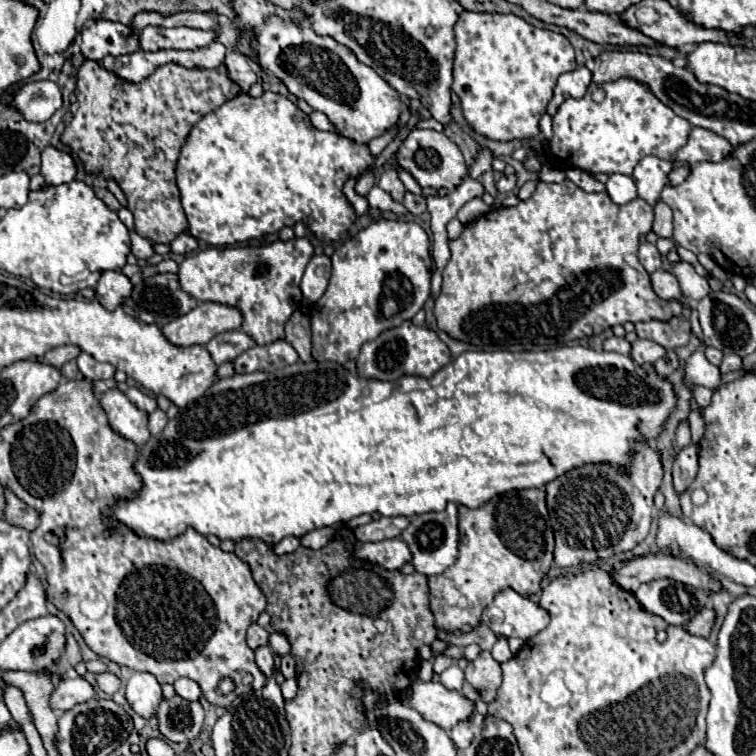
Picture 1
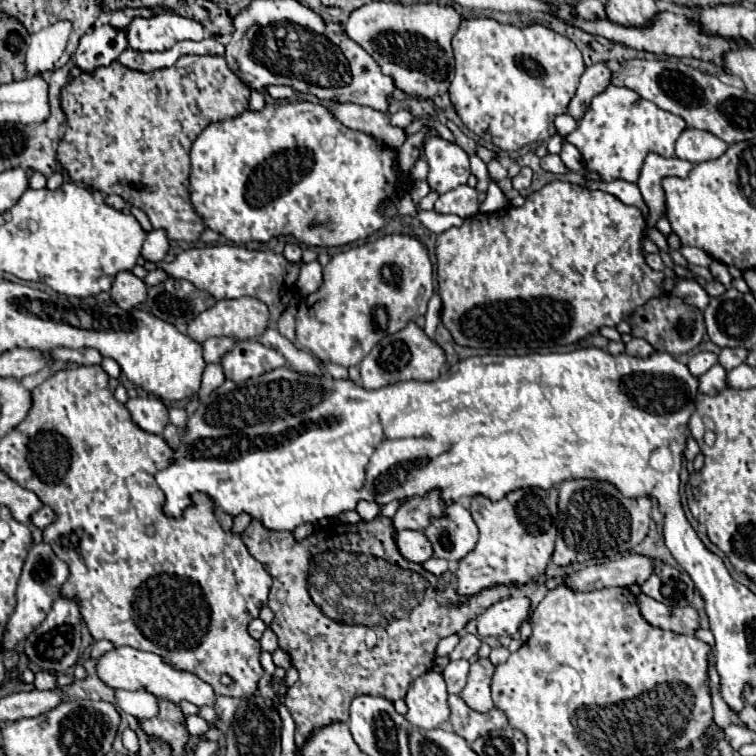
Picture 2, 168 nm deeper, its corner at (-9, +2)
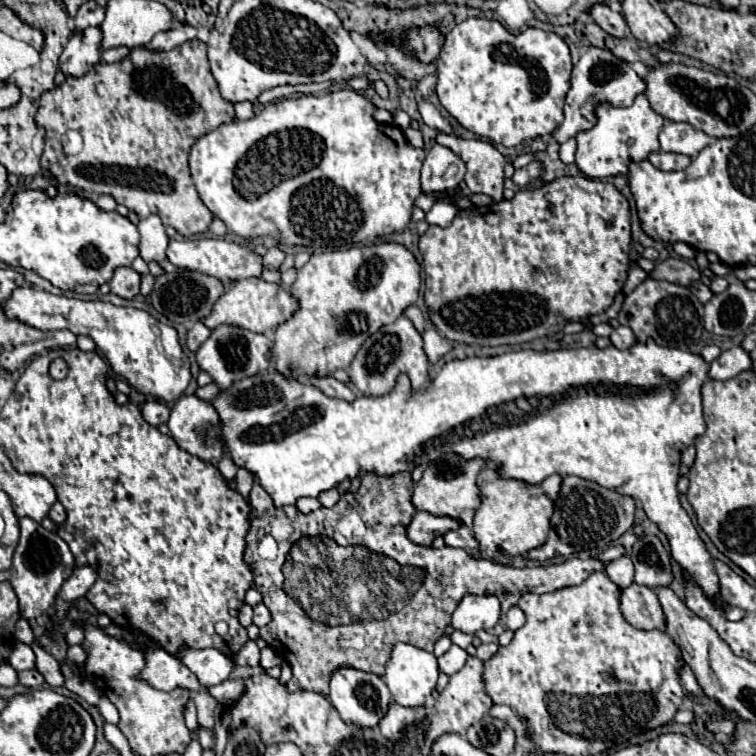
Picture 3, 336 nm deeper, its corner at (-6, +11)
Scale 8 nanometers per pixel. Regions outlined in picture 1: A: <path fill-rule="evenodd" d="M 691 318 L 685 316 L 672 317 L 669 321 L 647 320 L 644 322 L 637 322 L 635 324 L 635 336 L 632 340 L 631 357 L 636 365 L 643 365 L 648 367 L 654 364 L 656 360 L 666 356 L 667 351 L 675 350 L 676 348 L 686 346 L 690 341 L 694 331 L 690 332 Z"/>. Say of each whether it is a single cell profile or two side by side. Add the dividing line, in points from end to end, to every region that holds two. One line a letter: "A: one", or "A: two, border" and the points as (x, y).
A: two, border (636, 338), (652, 339), (659, 343), (666, 351)

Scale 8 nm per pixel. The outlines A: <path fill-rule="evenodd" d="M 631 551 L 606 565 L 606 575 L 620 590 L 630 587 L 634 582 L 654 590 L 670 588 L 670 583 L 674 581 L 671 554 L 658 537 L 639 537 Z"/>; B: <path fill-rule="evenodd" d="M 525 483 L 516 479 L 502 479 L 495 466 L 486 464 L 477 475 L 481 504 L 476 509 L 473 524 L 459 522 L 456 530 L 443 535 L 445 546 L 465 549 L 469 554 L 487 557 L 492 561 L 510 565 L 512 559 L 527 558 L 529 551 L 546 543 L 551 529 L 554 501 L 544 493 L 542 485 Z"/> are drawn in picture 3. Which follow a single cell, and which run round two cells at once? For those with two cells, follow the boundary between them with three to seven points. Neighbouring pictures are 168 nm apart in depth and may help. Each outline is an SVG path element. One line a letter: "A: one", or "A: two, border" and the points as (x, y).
A: two, border (629, 554), (628, 558), (634, 567), (635, 581)
B: two, border (471, 526), (478, 549), (484, 556)

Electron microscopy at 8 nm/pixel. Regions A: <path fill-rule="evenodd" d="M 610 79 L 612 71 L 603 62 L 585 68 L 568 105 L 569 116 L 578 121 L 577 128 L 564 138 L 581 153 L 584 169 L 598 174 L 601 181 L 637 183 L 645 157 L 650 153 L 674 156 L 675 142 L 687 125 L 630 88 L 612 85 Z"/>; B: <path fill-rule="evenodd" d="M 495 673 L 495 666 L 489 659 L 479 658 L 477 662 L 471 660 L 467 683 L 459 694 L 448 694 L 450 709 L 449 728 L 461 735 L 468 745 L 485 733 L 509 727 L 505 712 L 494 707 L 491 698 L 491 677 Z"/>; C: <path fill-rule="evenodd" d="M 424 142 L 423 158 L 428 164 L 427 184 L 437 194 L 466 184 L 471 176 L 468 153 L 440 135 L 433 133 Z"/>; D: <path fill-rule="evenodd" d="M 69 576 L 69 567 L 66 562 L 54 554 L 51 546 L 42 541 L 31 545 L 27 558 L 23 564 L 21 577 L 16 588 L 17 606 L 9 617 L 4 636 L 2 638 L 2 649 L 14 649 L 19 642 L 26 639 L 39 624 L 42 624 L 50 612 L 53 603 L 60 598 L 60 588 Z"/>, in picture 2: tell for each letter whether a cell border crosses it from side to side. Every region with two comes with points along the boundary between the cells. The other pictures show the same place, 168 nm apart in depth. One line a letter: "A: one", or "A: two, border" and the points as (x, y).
A: two, border (611, 85), (608, 85), (589, 102), (580, 121)
B: two, border (457, 695), (472, 709), (487, 711), (493, 707)
C: one
D: one

